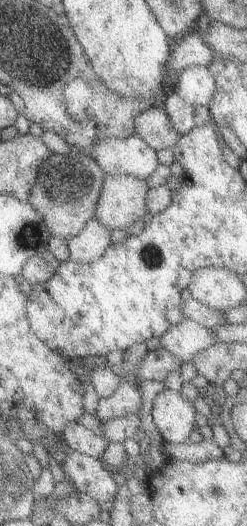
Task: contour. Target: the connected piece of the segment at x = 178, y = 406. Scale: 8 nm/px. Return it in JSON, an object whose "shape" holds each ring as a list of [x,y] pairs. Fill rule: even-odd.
{"shape":[[[165,387],[152,400],[150,418],[158,436],[169,443],[184,443],[195,428],[192,404],[178,390]]]}

